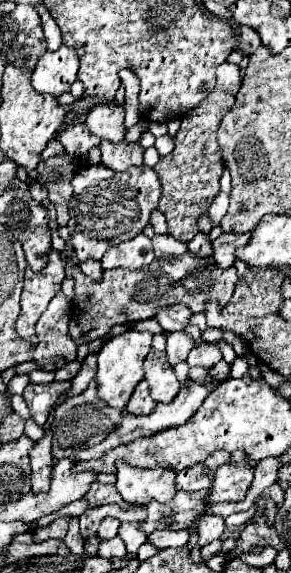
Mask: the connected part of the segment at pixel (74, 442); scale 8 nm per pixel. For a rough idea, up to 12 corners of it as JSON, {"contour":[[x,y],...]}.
{"contour":[[96,382],[56,410],[52,456],[100,444],[122,412],[96,396]]}

